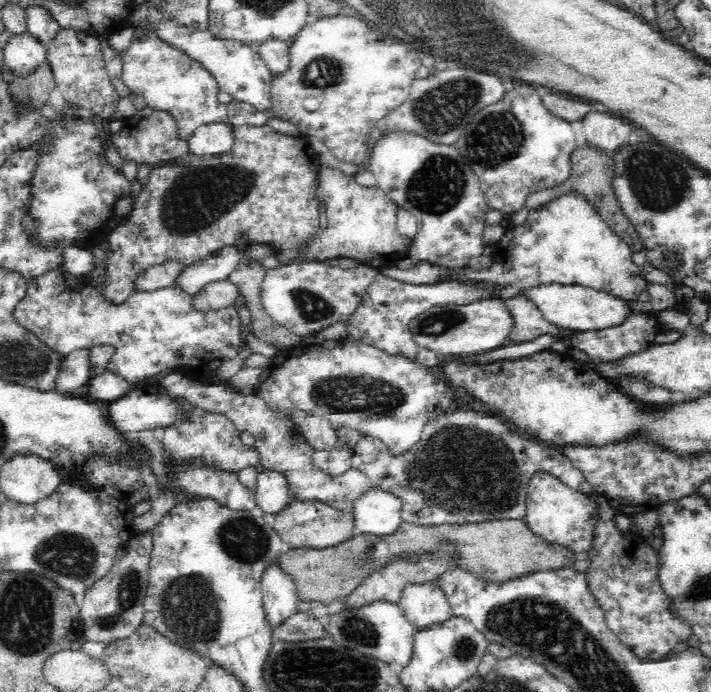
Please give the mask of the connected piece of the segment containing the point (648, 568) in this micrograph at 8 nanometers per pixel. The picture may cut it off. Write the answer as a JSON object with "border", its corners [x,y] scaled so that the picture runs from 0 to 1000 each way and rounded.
{"border":[[[833,708],[826,715],[830,723],[835,724],[837,731],[837,754],[833,763],[833,777],[830,777],[830,792],[824,792],[819,801],[819,805],[827,808],[827,821],[820,829],[824,834],[831,866],[847,882],[850,897],[859,913],[875,929],[886,934],[895,948],[911,955],[931,954],[954,934],[954,929],[968,926],[976,912],[970,900],[956,892],[948,868],[931,848],[927,829],[930,793],[923,795],[920,789],[911,788],[909,776],[899,773],[895,766],[885,764],[878,769],[866,757],[869,738],[861,734],[855,718],[848,711]]]}

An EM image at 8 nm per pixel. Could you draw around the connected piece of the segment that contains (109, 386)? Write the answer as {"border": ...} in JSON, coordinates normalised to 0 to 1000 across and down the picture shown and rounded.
{"border":[[[152,532],[143,540],[129,540],[121,556],[124,556],[124,569],[128,577],[149,584],[183,566],[183,553]]]}

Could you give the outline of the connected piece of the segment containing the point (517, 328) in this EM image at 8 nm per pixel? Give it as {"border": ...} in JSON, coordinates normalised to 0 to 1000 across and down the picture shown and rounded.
{"border":[[[717,429],[710,435],[710,444],[720,458],[720,474],[714,483],[712,497],[734,497],[748,494],[765,483],[776,486],[779,491],[788,480],[788,473],[771,465],[757,444],[737,429]]]}

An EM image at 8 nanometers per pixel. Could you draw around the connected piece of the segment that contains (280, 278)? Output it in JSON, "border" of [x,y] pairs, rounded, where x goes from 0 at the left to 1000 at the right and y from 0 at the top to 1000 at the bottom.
{"border":[[[459,376],[398,377],[390,386],[376,390],[366,413],[367,441],[391,471],[425,488],[467,471],[471,465],[488,464],[504,442],[515,413],[532,395],[532,387],[511,379],[481,387],[464,383]]]}

